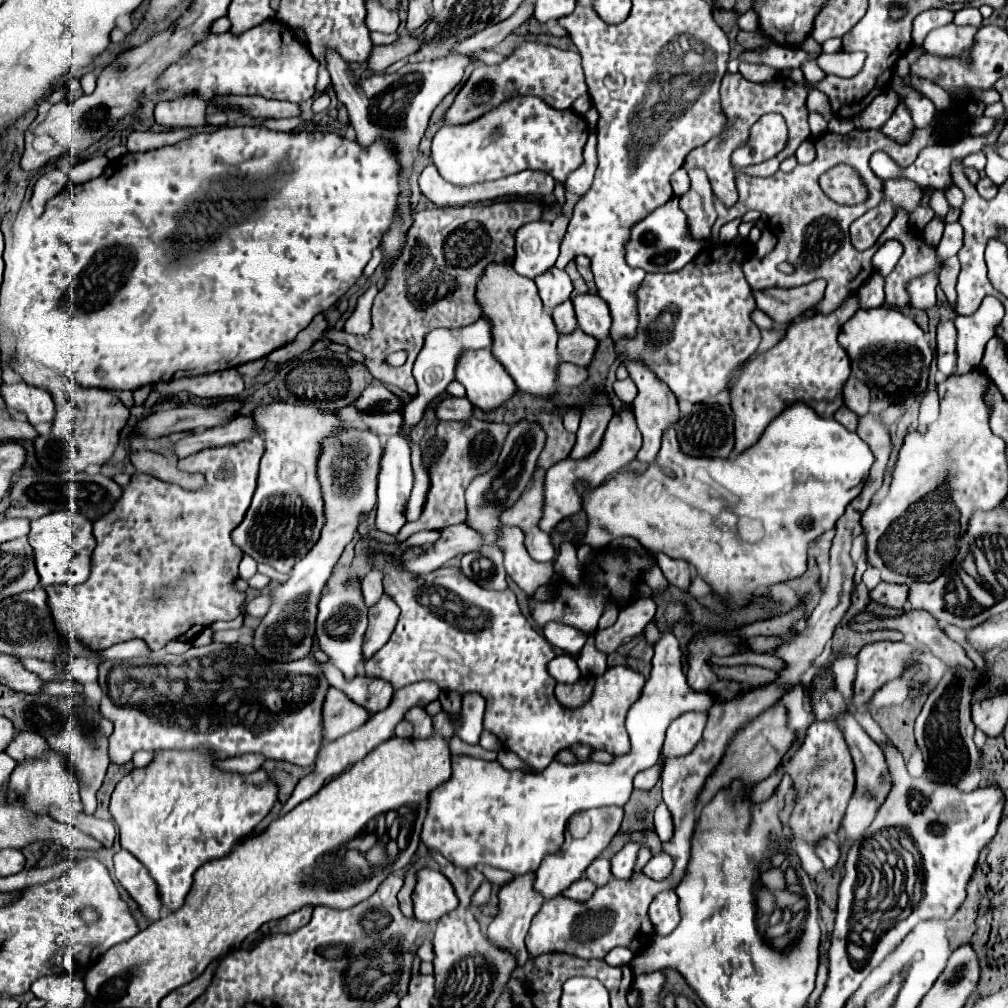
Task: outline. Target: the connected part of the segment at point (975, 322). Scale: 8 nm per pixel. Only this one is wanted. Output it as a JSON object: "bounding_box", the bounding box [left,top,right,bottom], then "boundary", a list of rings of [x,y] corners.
{"bounding_box":[956,296,1004,372],"boundary":[[[986,296],[972,316],[956,316],[958,330],[958,372],[980,366],[986,342],[994,336],[994,326],[1002,320],[1004,306],[996,296]]]}

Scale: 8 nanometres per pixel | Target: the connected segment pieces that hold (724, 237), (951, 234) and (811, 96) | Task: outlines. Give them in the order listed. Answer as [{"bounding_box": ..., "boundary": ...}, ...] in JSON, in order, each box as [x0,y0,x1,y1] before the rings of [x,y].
[{"bounding_box":[718,218,742,244],"boundary":[[[738,218],[738,220],[732,220],[732,222],[724,224],[724,226],[720,228],[718,242],[720,242],[720,244],[728,244],[728,242],[732,242],[732,240],[738,236],[738,224],[740,224],[740,222],[742,222],[742,220]]]},{"bounding_box":[936,222,962,262],"boundary":[[[958,222],[946,224],[944,234],[942,234],[942,240],[940,240],[940,244],[936,246],[938,258],[944,262],[946,258],[954,256],[960,248],[962,248],[962,226],[960,226]]]},{"bounding_box":[806,88,834,120],"boundary":[[[810,88],[810,92],[808,92],[808,100],[806,100],[806,106],[808,106],[808,110],[812,112],[812,110],[816,110],[816,112],[820,112],[826,120],[830,120],[834,114],[832,114],[832,108],[830,108],[830,100],[828,100],[828,96],[824,94],[824,92],[820,92],[818,88]]]}]

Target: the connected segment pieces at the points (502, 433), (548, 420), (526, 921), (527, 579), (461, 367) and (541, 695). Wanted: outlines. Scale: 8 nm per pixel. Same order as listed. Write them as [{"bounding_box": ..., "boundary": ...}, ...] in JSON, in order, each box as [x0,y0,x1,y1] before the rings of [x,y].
[{"bounding_box":[396,420,510,542],"boundary":[[[456,420],[450,422],[438,422],[436,426],[436,438],[442,442],[440,450],[434,454],[430,462],[430,492],[422,510],[422,516],[416,522],[408,522],[402,526],[400,534],[396,536],[400,542],[406,540],[408,536],[420,532],[420,530],[442,530],[452,524],[462,524],[466,522],[466,498],[464,492],[468,484],[480,476],[492,470],[496,464],[502,444],[510,432],[510,424],[494,424],[494,422],[484,422],[484,420],[470,420],[470,424],[462,424]]]},{"bounding_box":[528,412,576,470],"boundary":[[[542,412],[542,414],[528,414],[528,420],[540,424],[542,430],[546,432],[546,444],[544,444],[544,450],[538,458],[536,468],[548,470],[554,464],[558,464],[560,460],[568,458],[568,454],[576,442],[576,436],[568,434],[564,430],[562,420],[558,416],[554,416],[550,412]]]},{"bounding_box":[486,874,542,968],"boundary":[[[526,874],[526,876],[518,876],[514,878],[510,884],[506,884],[498,898],[500,898],[500,908],[502,912],[492,920],[492,924],[488,926],[488,932],[486,932],[486,938],[490,944],[494,944],[496,948],[500,948],[502,952],[514,956],[516,960],[516,968],[522,968],[524,962],[528,960],[528,950],[526,950],[526,944],[524,944],[524,936],[530,928],[530,920],[534,918],[534,914],[538,912],[538,908],[542,906],[542,896],[534,896],[534,890],[532,890],[532,880],[534,880],[534,874]]]},{"bounding_box":[496,526,552,594],"boundary":[[[502,526],[496,536],[496,546],[504,552],[504,570],[506,574],[528,594],[538,586],[548,584],[552,568],[548,564],[534,562],[524,546],[526,534],[516,526]]]},{"bounding_box":[456,348,518,412],"boundary":[[[488,348],[466,352],[458,362],[456,380],[464,384],[466,398],[484,412],[500,408],[518,392],[514,380]]]},{"bounding_box":[364,548,646,772],"boundary":[[[368,548],[368,556],[370,556],[370,560],[372,560],[374,570],[378,570],[378,572],[384,574],[384,592],[400,606],[400,618],[398,618],[398,624],[396,624],[396,628],[394,628],[394,632],[392,632],[388,644],[386,644],[384,648],[380,648],[380,650],[366,662],[366,666],[364,666],[366,676],[376,676],[376,678],[388,680],[388,682],[392,684],[394,690],[400,690],[400,688],[404,688],[404,686],[408,686],[408,684],[412,684],[412,682],[434,680],[442,690],[454,690],[454,692],[460,692],[460,694],[464,694],[464,692],[478,692],[478,694],[482,694],[482,696],[486,698],[486,726],[484,726],[484,728],[486,728],[488,732],[496,734],[498,740],[502,740],[504,748],[508,748],[510,752],[514,752],[532,772],[542,772],[542,770],[554,760],[554,756],[556,756],[560,750],[572,746],[574,742],[590,744],[592,748],[596,748],[596,750],[606,750],[606,752],[610,752],[610,754],[614,754],[614,756],[624,756],[624,754],[630,752],[630,738],[628,738],[624,720],[626,720],[626,714],[628,714],[630,706],[632,706],[632,704],[638,700],[638,696],[642,694],[642,688],[644,688],[646,678],[644,678],[640,672],[634,672],[634,670],[630,670],[630,668],[626,668],[626,666],[612,666],[612,668],[608,668],[602,676],[596,678],[594,696],[592,696],[582,708],[574,708],[574,710],[564,708],[562,704],[558,704],[558,700],[556,700],[556,696],[554,696],[554,678],[552,678],[550,672],[548,672],[548,662],[556,656],[556,652],[554,652],[552,644],[538,632],[538,628],[532,626],[532,624],[528,622],[528,618],[522,616],[522,612],[520,612],[518,604],[516,604],[516,596],[514,596],[512,590],[506,590],[506,592],[486,592],[486,590],[478,588],[478,584],[474,584],[472,580],[466,580],[466,576],[462,576],[462,570],[460,570],[460,568],[438,568],[438,570],[430,572],[430,580],[428,580],[428,574],[412,574],[412,572],[404,570],[400,560],[386,560],[386,554],[384,554],[384,552],[372,552],[372,550]]]}]

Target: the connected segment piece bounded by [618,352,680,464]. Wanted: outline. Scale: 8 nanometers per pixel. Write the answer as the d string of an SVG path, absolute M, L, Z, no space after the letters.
M618 352L618 360L620 364L626 366L630 378L634 380L634 384L638 386L638 396L634 398L632 402L632 408L634 408L634 416L636 416L636 424L638 424L638 430L642 432L644 436L644 444L636 456L636 460L640 464L650 464L656 454L658 454L658 448L660 448L660 438L662 438L662 430L668 426L668 424L674 424L678 418L680 418L680 410L678 410L678 402L674 398L674 394L670 392L670 388L658 380L658 376L644 364L644 360L636 358L628 358L624 352Z

